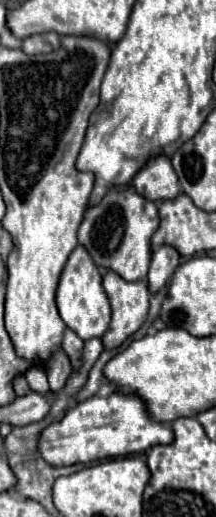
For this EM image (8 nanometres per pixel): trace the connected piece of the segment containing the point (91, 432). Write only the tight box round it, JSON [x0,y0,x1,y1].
[39,393,171,465]

